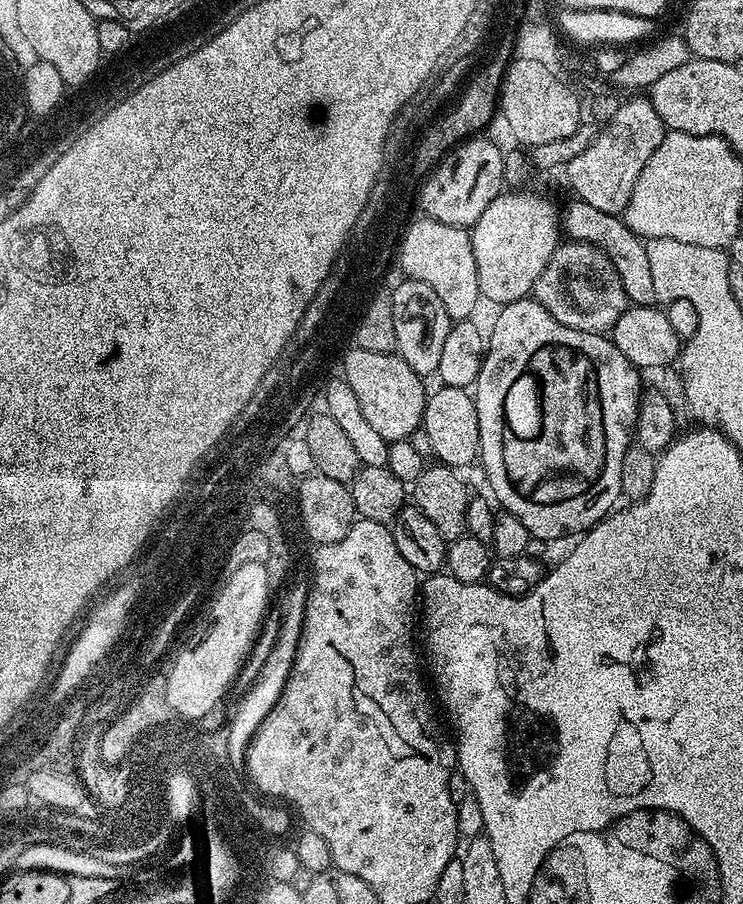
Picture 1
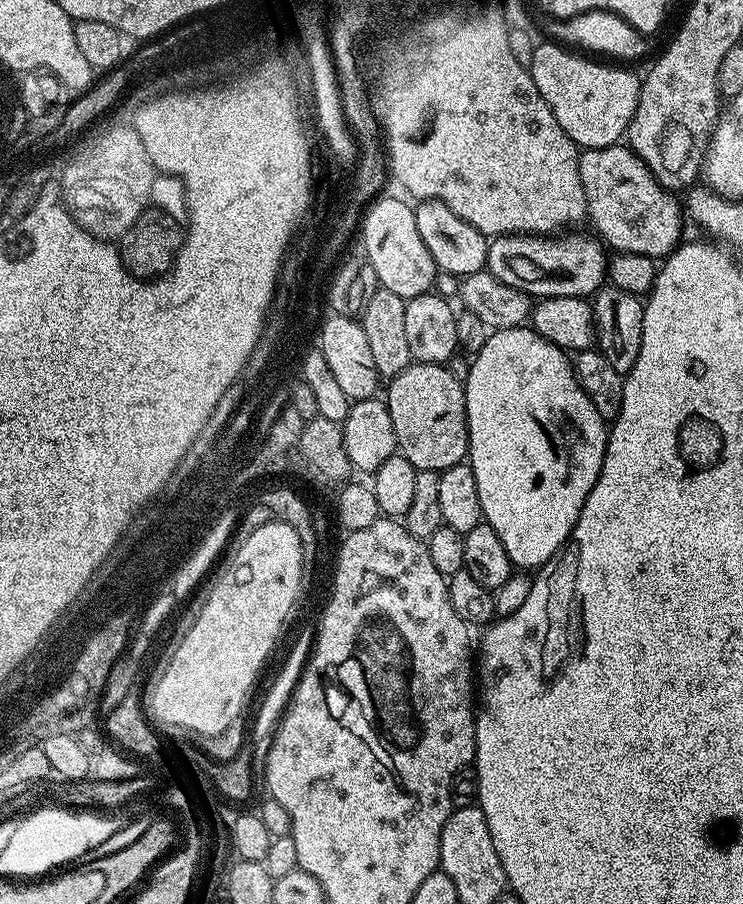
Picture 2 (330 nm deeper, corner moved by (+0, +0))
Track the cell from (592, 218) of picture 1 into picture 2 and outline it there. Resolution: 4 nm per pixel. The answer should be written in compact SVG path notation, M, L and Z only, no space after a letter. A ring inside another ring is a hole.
M508 233L495 237L488 245L486 270L500 282L522 289L534 298L588 298L595 295L608 278L605 245L586 234L556 235Z

